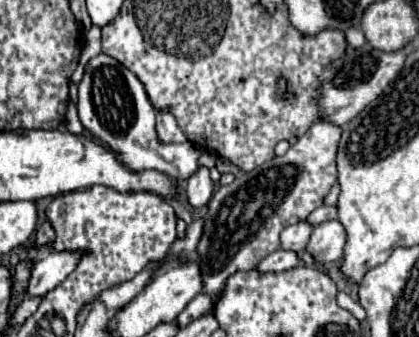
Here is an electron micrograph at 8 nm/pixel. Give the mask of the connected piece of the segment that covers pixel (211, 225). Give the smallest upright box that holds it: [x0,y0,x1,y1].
[198,119,342,299]

